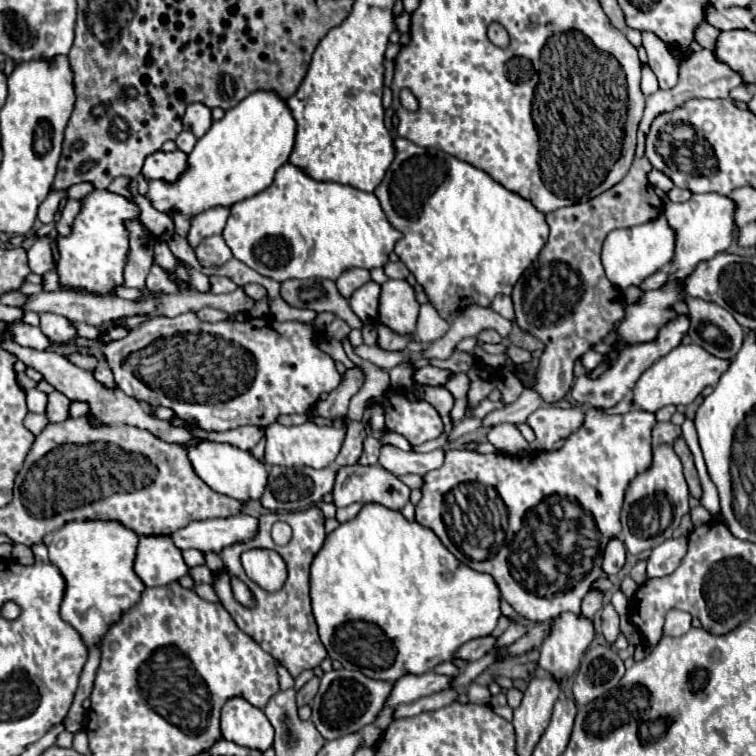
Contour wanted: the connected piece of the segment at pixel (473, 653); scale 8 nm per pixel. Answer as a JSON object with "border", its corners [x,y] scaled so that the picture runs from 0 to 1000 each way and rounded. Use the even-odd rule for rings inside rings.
{"border":[[[639,841],[639,844],[620,847],[615,854],[610,854],[610,860],[604,860],[602,868],[610,873],[618,873],[618,876],[634,873],[639,865],[644,865],[655,854],[655,849],[657,849],[655,841]]]}

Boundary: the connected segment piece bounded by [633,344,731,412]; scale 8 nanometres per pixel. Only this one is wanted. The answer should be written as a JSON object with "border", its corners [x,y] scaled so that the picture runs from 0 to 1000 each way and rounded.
{"border":[[[922,455],[896,458],[882,471],[874,471],[840,508],[837,513],[837,534],[856,545],[869,545],[882,534],[914,534],[930,513],[946,511],[951,497],[964,487],[964,476],[954,476],[938,468],[933,460]]]}

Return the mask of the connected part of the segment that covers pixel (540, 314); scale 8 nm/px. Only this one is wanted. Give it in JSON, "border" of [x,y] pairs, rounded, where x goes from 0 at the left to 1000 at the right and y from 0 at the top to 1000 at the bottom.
{"border":[[[840,209],[829,233],[819,243],[806,249],[800,257],[792,257],[790,262],[782,262],[779,267],[766,267],[766,270],[747,272],[742,278],[721,283],[721,291],[729,304],[726,317],[721,328],[713,333],[713,341],[692,360],[692,365],[687,368],[687,373],[679,378],[679,386],[676,386],[684,431],[721,455],[708,500],[705,505],[697,508],[721,532],[737,532],[753,519],[758,508],[758,481],[769,474],[769,468],[782,463],[784,455],[790,455],[795,447],[811,439],[827,415],[827,394],[821,384],[816,384],[803,370],[792,336],[795,336],[795,323],[808,304],[853,296],[858,291],[866,291],[877,280],[877,267],[856,238],[856,230],[861,228],[861,222],[864,220],[858,220],[856,209]]]}

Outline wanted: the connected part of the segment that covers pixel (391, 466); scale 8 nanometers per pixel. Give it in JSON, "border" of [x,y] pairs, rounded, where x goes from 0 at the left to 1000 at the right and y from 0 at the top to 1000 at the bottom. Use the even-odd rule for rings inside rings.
{"border":[[[504,590],[501,614],[509,622],[520,624],[522,630],[536,630],[536,627],[562,630],[565,624],[583,619],[586,606],[589,606],[586,595],[573,595],[567,601],[549,601],[549,598],[533,598],[522,590]]]}

